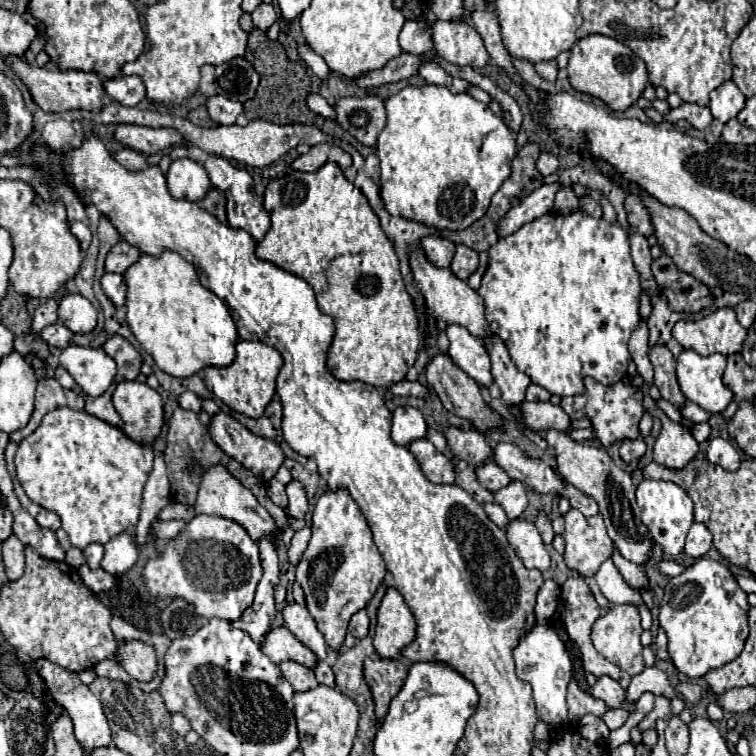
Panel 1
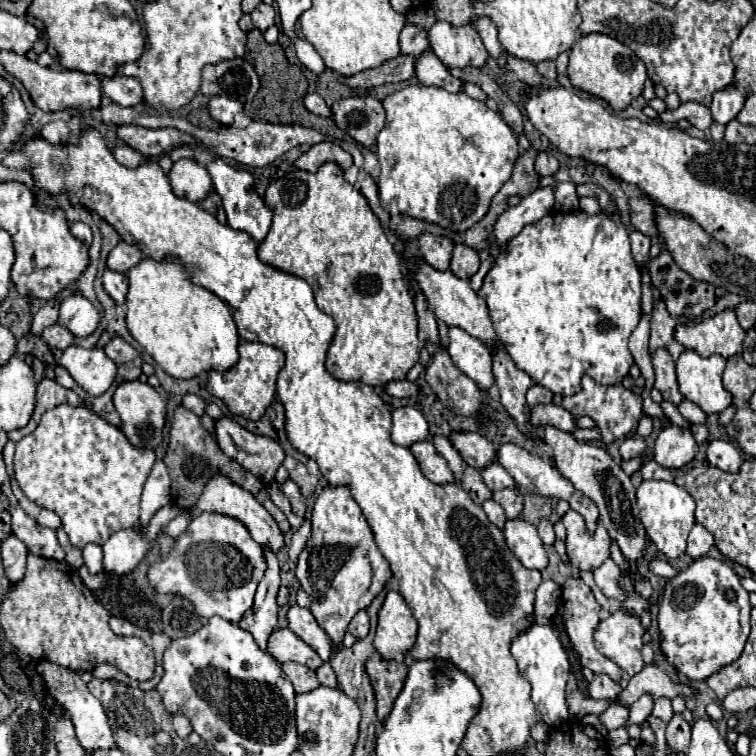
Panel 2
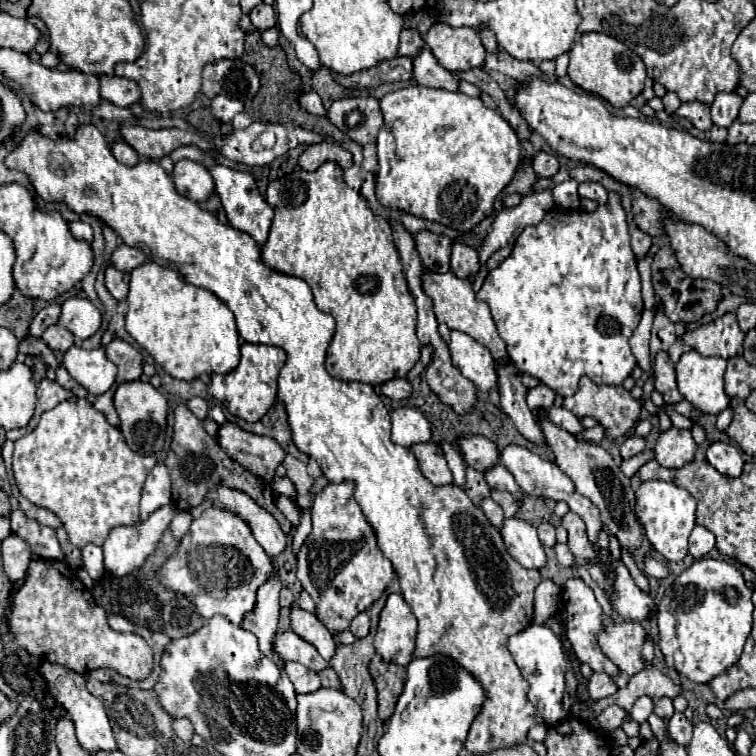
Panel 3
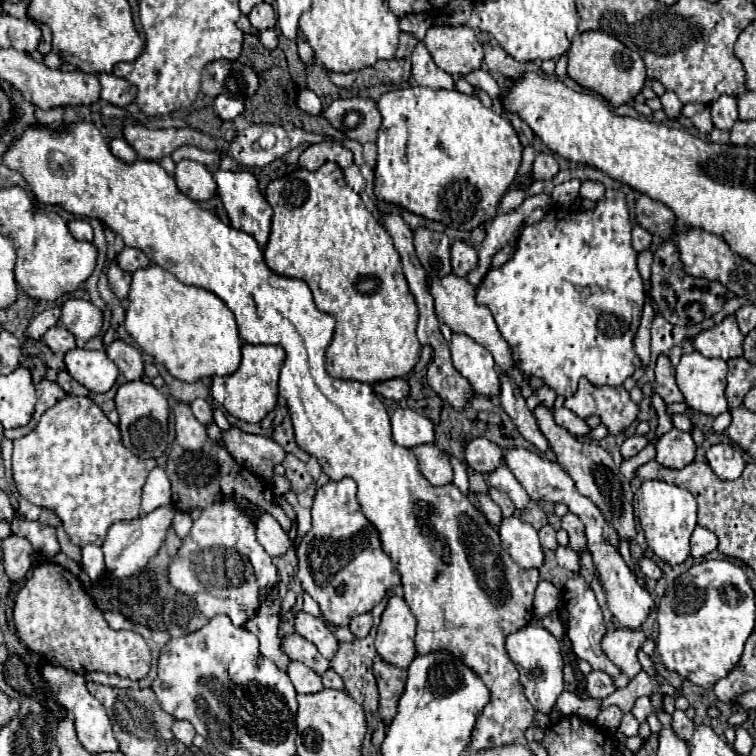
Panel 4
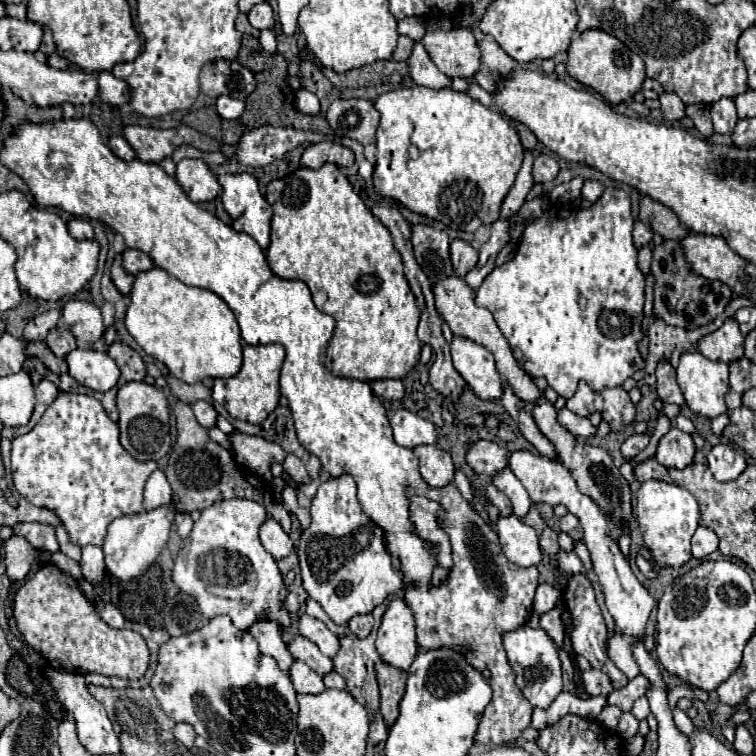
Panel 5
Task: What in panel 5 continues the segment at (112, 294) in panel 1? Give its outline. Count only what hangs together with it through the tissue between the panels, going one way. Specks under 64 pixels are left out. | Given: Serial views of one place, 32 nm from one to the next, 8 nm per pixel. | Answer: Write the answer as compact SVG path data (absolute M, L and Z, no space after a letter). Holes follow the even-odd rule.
M116 256L114 264L112 264L112 268L110 268L110 278L112 278L112 284L116 286L116 290L118 290L122 296L128 296L128 294L130 294L134 276L128 274L128 272L122 268L122 260L120 260L120 256Z

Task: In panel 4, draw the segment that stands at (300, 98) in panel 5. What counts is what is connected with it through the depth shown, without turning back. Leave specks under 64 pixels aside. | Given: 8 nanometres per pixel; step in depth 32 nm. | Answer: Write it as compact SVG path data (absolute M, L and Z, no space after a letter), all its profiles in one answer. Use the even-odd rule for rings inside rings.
M302 90L298 94L298 106L308 114L320 114L322 112L322 102L312 90Z

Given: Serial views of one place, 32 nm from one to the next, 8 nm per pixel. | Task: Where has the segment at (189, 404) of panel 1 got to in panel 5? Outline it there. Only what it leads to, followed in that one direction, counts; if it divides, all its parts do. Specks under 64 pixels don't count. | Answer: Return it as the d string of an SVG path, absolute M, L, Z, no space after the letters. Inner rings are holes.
M198 400L196 404L192 404L192 410L194 410L196 420L198 420L204 428L216 426L216 410L214 410L212 404L208 404L208 402L204 402L204 400Z

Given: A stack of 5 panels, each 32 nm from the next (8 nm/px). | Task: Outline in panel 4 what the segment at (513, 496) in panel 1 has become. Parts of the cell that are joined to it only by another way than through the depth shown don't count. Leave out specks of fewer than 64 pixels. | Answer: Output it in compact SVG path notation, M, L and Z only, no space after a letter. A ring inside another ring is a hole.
M490 488L490 498L502 508L504 518L508 518L508 516L514 514L516 508L512 508L512 500L510 500L510 496L508 496L506 492L500 492L500 490L496 490L496 488Z

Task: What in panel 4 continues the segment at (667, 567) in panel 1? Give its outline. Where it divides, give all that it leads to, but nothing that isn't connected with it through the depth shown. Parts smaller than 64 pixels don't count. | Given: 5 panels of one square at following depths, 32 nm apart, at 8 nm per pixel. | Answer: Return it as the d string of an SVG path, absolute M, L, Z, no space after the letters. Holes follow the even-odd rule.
M642 558L642 560L640 560L640 568L642 568L642 574L644 574L646 578L654 578L654 580L658 580L658 578L664 576L662 568L660 568L652 558Z

